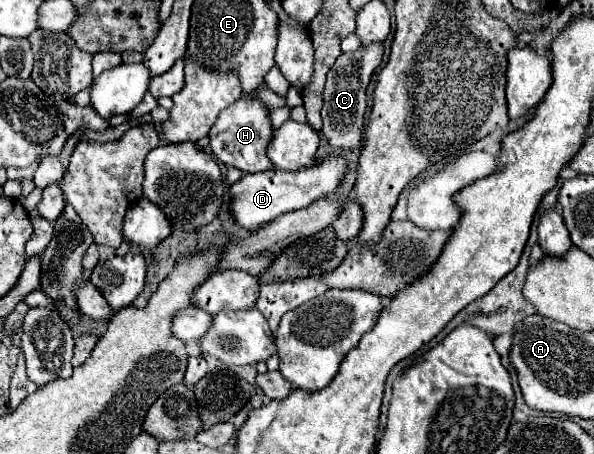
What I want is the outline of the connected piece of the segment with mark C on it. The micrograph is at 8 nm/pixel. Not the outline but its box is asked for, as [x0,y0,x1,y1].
[322,43,384,153]

